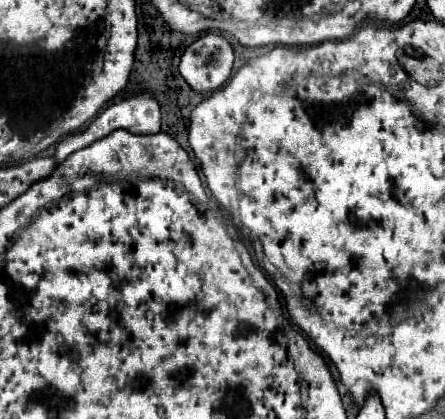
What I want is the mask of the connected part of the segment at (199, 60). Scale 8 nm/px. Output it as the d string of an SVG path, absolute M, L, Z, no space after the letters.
M205 33L187 45L179 63L179 73L197 93L219 89L233 69L233 47L219 33Z

